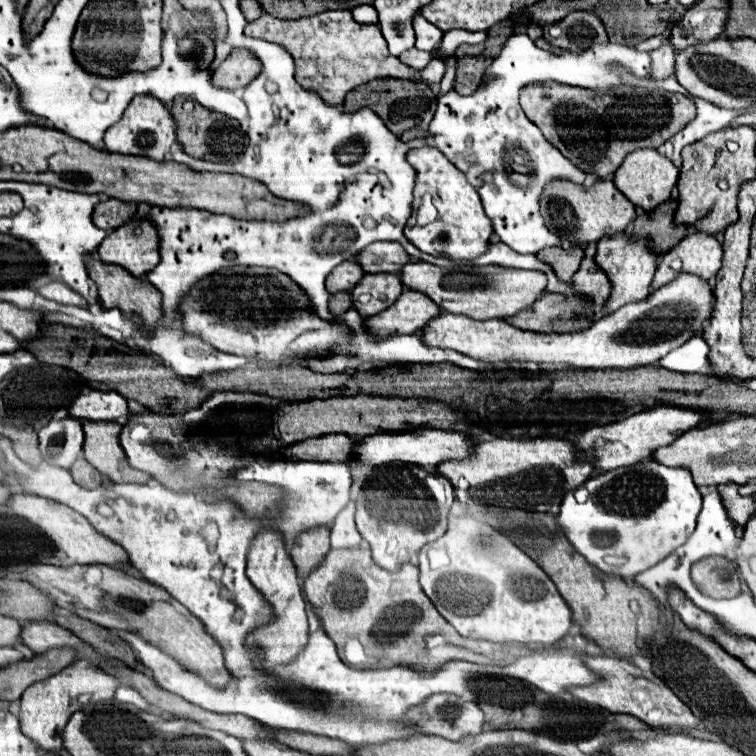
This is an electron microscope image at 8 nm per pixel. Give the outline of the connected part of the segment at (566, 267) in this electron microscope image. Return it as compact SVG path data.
M545 248L537 256L539 256L539 260L547 262L553 268L553 272L557 274L557 278L561 282L569 282L571 276L577 272L579 262L583 260L583 250L581 248L571 248L571 250Z

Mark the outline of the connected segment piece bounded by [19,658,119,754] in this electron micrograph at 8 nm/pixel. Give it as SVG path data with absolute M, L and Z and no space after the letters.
M79 658L77 662L73 662L71 666L67 666L59 674L31 684L23 692L23 696L21 696L21 712L19 712L21 732L25 736L29 736L43 752L61 754L63 744L61 744L61 734L59 732L67 724L69 716L75 712L75 708L73 708L75 698L79 694L91 694L91 702L103 702L103 700L109 700L115 694L117 686L119 686L119 682L117 682L115 676L103 672L101 666L95 666L87 658Z

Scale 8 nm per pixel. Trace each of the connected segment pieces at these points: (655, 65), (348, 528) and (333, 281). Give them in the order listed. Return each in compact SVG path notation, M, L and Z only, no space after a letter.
M669 40L663 42L663 46L659 50L653 50L651 52L652 69L650 72L651 78L667 78L667 76L673 76L675 66L675 52L673 48L669 46Z
M349 502L333 522L331 544L337 548L355 548L361 544L361 534L355 528L355 502Z
M347 260L343 264L339 264L337 268L333 268L331 276L327 278L327 290L329 294L335 292L349 292L355 288L357 280L363 278L363 270L355 260Z

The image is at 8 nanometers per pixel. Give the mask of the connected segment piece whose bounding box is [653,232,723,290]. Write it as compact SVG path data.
M703 232L689 234L673 250L659 258L653 290L669 284L683 272L701 276L701 280L711 280L721 268L721 254L717 238Z

